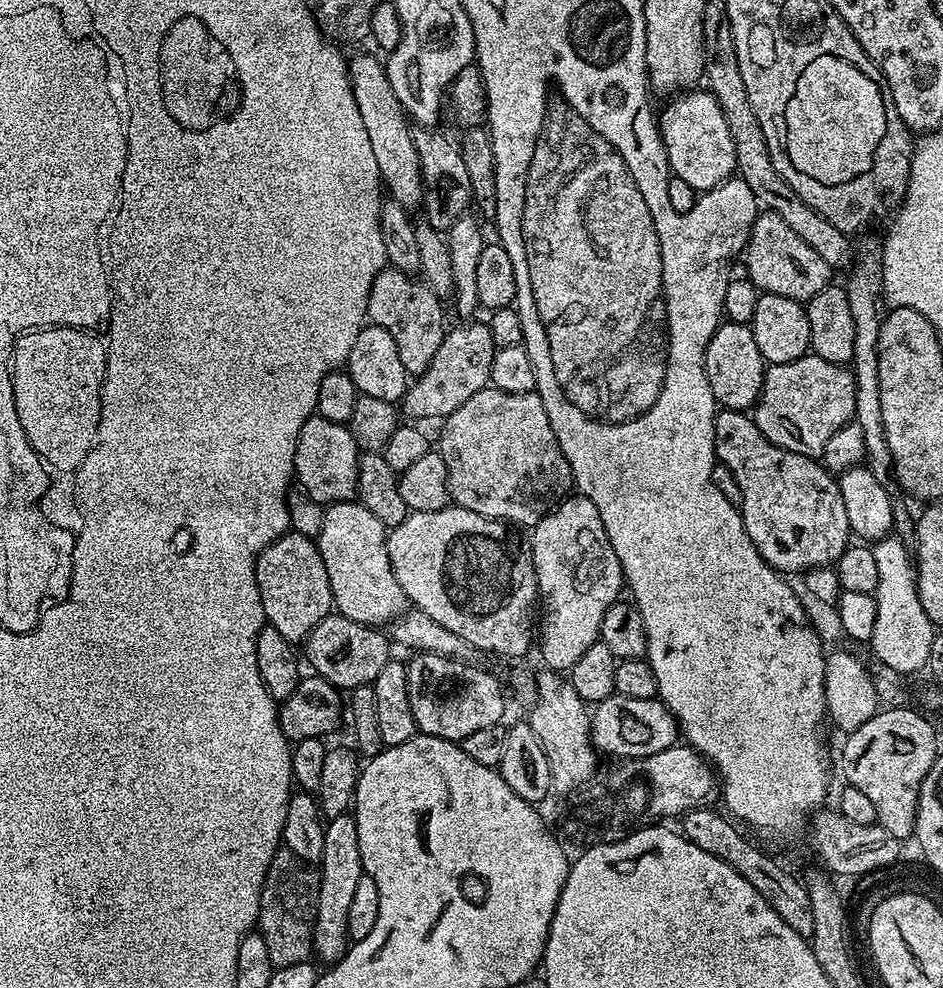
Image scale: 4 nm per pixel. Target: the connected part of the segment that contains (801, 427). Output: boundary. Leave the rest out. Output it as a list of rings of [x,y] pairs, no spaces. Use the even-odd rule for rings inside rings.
[[[806,354],[794,362],[768,364],[764,370],[764,385],[754,405],[754,419],[758,430],[774,446],[813,458],[823,457],[826,442],[842,430],[842,426],[853,423],[855,417],[855,378],[845,365],[826,362],[815,354]]]

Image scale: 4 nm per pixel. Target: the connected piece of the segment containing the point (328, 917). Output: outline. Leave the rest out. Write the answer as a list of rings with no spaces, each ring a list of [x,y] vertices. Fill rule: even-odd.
[[[351,813],[333,816],[325,825],[324,850],[318,863],[319,890],[317,912],[312,932],[312,950],[324,964],[336,963],[350,946],[349,916],[358,882],[364,875],[361,850],[358,847],[356,819]]]

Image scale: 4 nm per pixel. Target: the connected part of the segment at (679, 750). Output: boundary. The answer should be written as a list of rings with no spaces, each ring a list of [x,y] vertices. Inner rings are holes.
[[[678,742],[673,748],[658,754],[645,756],[638,768],[644,774],[643,783],[648,787],[647,811],[651,815],[683,817],[689,808],[703,805],[707,801],[704,799],[711,794],[712,787],[715,789],[718,784],[708,761],[684,742]]]

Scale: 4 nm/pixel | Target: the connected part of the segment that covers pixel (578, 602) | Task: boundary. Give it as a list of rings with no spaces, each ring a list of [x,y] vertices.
[[[579,494],[565,496],[551,512],[531,525],[530,532],[530,551],[538,593],[538,648],[540,644],[543,667],[564,674],[571,670],[578,658],[582,658],[582,654],[586,654],[586,650],[590,650],[590,646],[598,643],[606,610],[621,599],[625,587],[624,571],[618,562],[618,554],[614,554],[614,546],[610,546],[606,526],[602,526],[602,514],[598,514],[598,506],[594,506],[590,498]]]

